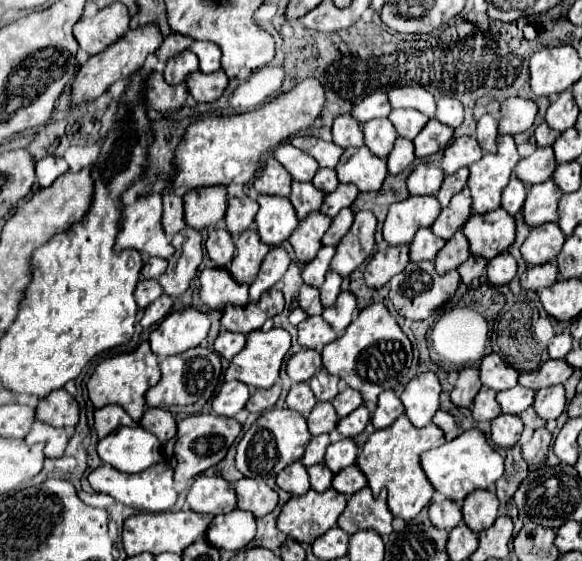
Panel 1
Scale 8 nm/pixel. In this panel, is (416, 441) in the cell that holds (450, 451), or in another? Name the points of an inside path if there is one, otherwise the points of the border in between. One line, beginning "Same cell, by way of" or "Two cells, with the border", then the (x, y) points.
Two cells, with the border (436, 491), (421, 468), (421, 454), (442, 446), (446, 441)

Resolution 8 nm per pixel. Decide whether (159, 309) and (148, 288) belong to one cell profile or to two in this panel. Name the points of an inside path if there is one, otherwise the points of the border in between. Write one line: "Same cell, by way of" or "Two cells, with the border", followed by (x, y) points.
Two cells, with the border (143, 309), (146, 309), (147, 306), (150, 306), (155, 300), (157, 300), (157, 298), (159, 298), (159, 296), (162, 296), (163, 293)

